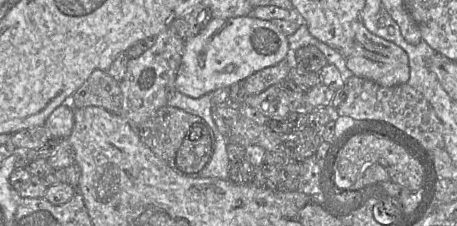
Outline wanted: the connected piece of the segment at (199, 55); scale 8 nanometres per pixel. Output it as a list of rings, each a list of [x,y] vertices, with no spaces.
[[[253,16],[212,18],[204,30],[185,42],[175,87],[181,94],[199,98],[217,89],[244,82],[257,71],[286,59],[288,51],[288,37],[270,21]]]

